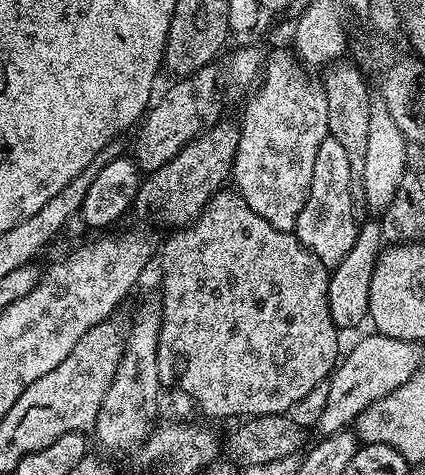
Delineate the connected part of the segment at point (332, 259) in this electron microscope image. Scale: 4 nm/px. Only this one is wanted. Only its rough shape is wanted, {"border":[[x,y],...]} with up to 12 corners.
{"border":[[337,138],[317,150],[295,236],[339,265],[360,225],[349,157]]}

